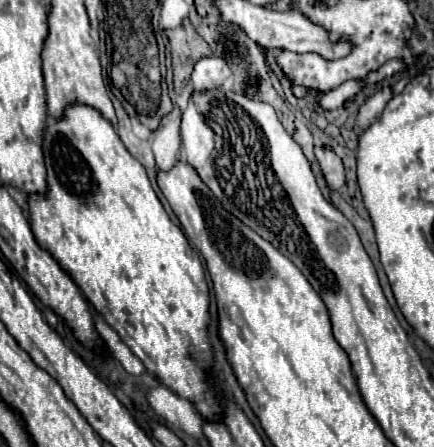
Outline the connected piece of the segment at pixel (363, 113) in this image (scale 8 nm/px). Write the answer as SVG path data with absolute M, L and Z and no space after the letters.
M385 84L383 88L379 88L373 96L369 96L365 100L365 104L359 108L359 114L357 114L357 124L361 130L365 130L369 124L373 124L381 116L383 108L391 100L391 96L393 96L393 88L389 84Z

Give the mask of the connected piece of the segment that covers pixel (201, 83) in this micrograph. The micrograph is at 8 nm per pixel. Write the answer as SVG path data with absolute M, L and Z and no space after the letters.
M203 56L191 74L193 80L193 90L209 90L209 88L219 88L227 78L231 76L231 68L227 60L221 56Z

